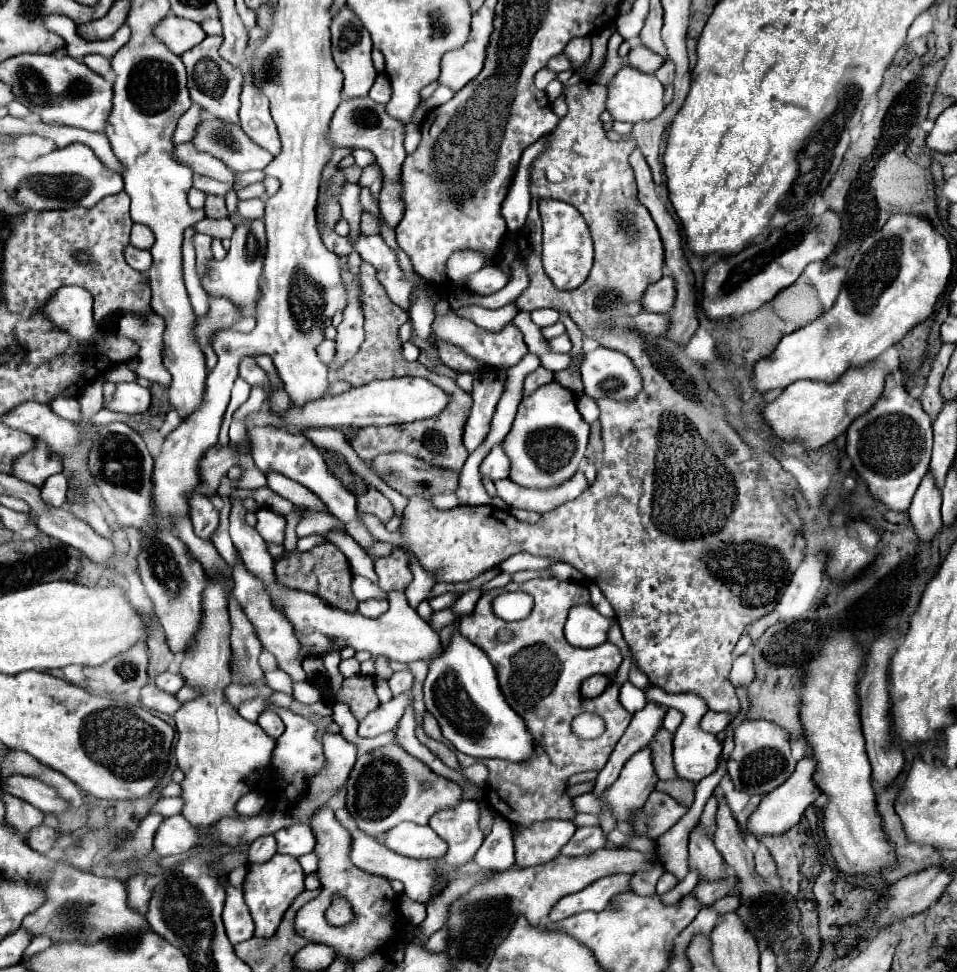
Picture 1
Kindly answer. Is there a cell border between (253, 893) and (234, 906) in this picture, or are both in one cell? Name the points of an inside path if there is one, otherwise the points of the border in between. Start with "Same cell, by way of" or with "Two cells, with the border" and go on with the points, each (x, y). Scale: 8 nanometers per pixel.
Two cells, with the border (242, 890), (245, 904), (248, 906), (251, 916), (253, 917), (254, 937)

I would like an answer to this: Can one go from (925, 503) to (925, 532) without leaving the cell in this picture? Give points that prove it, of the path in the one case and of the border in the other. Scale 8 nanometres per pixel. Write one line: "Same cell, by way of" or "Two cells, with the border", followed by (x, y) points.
Same cell, by way of (935, 522)

